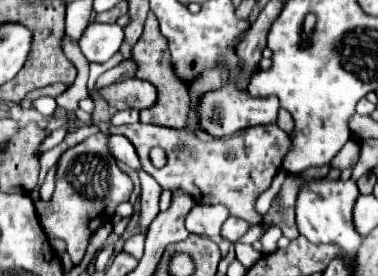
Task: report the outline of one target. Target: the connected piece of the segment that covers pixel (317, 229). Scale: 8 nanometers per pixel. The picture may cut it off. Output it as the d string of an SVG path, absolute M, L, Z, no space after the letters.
M317 179L305 183L295 201L299 233L307 237L311 243L337 243L343 251L343 257L353 257L361 245L361 235L355 231L353 215L351 215L357 197L359 197L359 189L353 179L347 181Z

